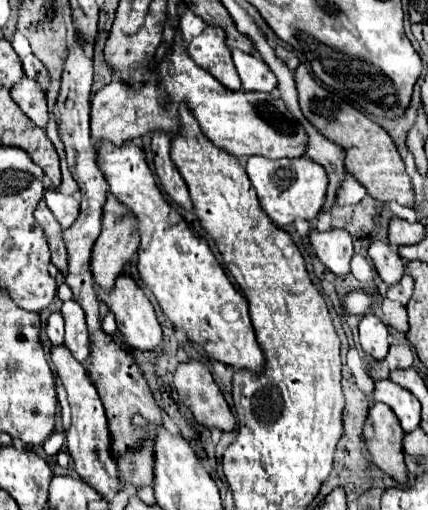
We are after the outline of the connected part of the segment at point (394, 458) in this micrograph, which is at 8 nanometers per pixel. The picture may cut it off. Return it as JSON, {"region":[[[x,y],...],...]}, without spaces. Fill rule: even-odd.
{"region":[[[376,402],[370,408],[362,436],[374,466],[378,466],[386,476],[394,478],[398,484],[406,484],[408,470],[402,452],[404,430],[400,428],[396,414],[386,404]]]}

